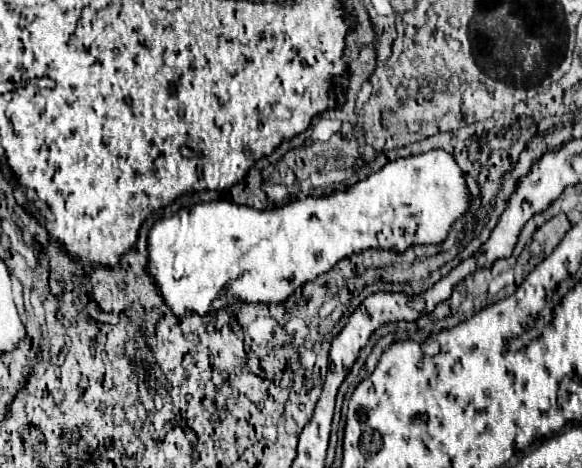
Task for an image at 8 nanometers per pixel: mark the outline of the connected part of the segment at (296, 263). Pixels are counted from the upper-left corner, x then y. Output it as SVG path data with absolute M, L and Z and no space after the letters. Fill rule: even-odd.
M435 149L395 159L343 191L297 199L275 209L259 211L231 201L183 207L173 217L159 219L153 225L149 233L149 273L159 283L161 295L175 315L183 315L185 311L207 315L225 307L231 295L247 303L281 303L297 287L333 269L339 259L349 257L351 253L371 247L403 251L411 245L441 243L467 207L467 187L459 165L449 153Z

